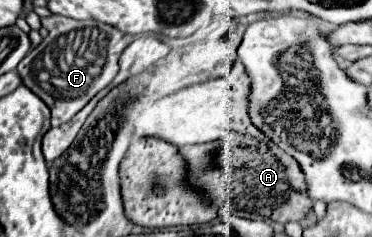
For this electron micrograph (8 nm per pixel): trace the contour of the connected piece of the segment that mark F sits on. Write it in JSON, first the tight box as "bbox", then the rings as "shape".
{"bbox":[17,16,133,126],"shape":[[[45,16],[41,18],[41,26],[47,28],[49,34],[39,46],[33,46],[29,54],[25,54],[17,66],[17,74],[21,82],[51,108],[51,126],[61,126],[113,80],[117,74],[117,58],[133,36],[103,22],[79,22],[65,16]]]}

